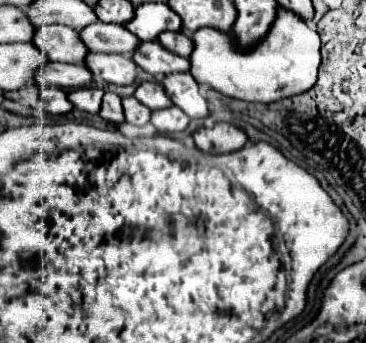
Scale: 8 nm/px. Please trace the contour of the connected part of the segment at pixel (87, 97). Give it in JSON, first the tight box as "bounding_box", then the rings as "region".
{"bounding_box":[68,88,104,114],"region":[[[78,88],[68,94],[70,102],[76,108],[80,108],[84,112],[92,112],[92,114],[96,114],[100,110],[102,96],[104,96],[104,90],[100,90],[100,88]]]}

